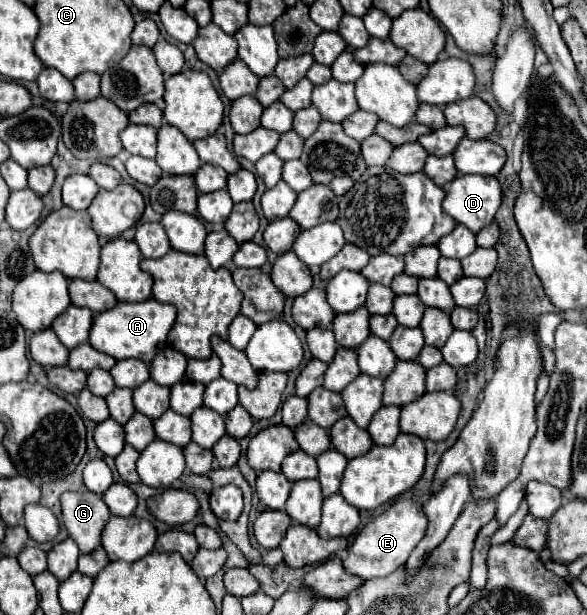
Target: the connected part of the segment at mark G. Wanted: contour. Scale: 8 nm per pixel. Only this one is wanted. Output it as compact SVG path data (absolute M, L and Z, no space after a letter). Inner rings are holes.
M91 491L63 493L61 507L63 525L67 527L69 537L79 545L79 551L93 551L101 543L101 531L111 517L101 495Z

